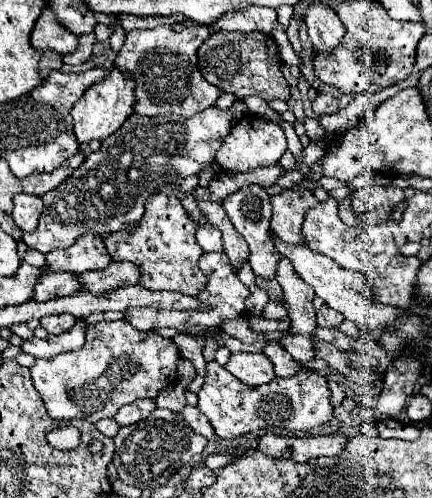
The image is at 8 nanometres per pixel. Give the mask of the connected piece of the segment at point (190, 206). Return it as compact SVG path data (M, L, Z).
M188 194L188 196L182 198L182 206L190 214L190 218L196 218L198 220L198 224L204 224L206 222L204 216L202 216L202 212L198 212L198 204L196 204L196 198L192 194Z

